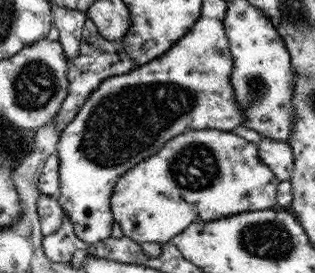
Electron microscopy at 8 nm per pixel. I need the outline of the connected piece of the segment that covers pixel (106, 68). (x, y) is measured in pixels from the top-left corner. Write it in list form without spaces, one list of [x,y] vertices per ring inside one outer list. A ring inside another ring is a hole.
[[[86,17],[83,23],[78,55],[74,59],[68,60],[67,94],[61,103],[60,109],[52,119],[52,125],[56,127],[59,133],[73,120],[73,115],[76,115],[89,93],[92,93],[103,79],[125,74],[134,63],[125,53],[120,40],[108,41],[94,27],[92,20]]]

